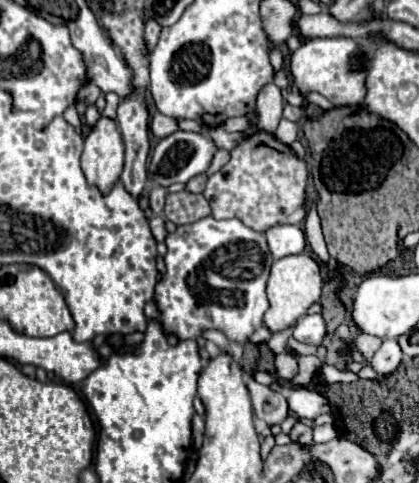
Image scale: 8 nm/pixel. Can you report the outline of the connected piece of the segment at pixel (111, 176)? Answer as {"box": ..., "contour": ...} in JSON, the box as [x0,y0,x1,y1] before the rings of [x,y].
{"box":[81,117,125,193],"contour":[[[99,117],[95,127],[85,135],[85,149],[81,153],[81,169],[83,169],[89,185],[97,185],[103,193],[107,193],[121,177],[123,155],[125,155],[125,143],[119,133],[117,121],[109,119],[109,117]]]}

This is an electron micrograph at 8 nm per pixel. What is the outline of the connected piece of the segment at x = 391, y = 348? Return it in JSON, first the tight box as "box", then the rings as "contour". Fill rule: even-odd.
{"box":[369,339,403,377],"contour":[[[385,339],[369,363],[379,377],[387,377],[397,371],[397,367],[401,365],[401,359],[403,359],[403,353],[401,353],[401,347],[397,345],[397,341]]]}

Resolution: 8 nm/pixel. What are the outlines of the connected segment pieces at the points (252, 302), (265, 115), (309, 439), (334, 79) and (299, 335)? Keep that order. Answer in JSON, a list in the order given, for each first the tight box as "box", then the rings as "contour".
[{"box":[155,217,271,343],"contour":[[[205,217],[191,225],[177,227],[175,233],[169,233],[165,239],[167,255],[165,255],[165,277],[157,283],[155,301],[161,311],[161,323],[165,331],[177,333],[179,341],[197,339],[205,329],[221,329],[229,339],[245,343],[247,337],[263,325],[263,313],[269,307],[265,295],[265,283],[271,269],[271,253],[263,233],[257,233],[243,225],[237,219],[213,219]]]},{"box":[257,81,283,131],"contour":[[[271,81],[257,95],[257,113],[259,113],[259,129],[275,131],[281,121],[283,97],[281,89]]]},{"box":[289,423,313,449],"contour":[[[295,423],[295,427],[291,429],[289,437],[291,437],[293,443],[299,443],[305,449],[313,447],[313,429],[307,427],[307,425],[303,425],[303,423]]]},{"box":[291,37,365,107],"contour":[[[351,37],[305,39],[303,45],[291,53],[291,75],[301,95],[309,95],[315,91],[329,99],[335,107],[361,105],[365,97],[365,71],[353,73],[349,69],[349,57],[353,49],[357,49],[357,41]]]},{"box":[293,315,325,345],"contour":[[[303,315],[295,329],[293,329],[293,337],[301,343],[311,343],[311,345],[319,345],[321,339],[325,337],[325,323],[323,317],[317,315]]]}]

